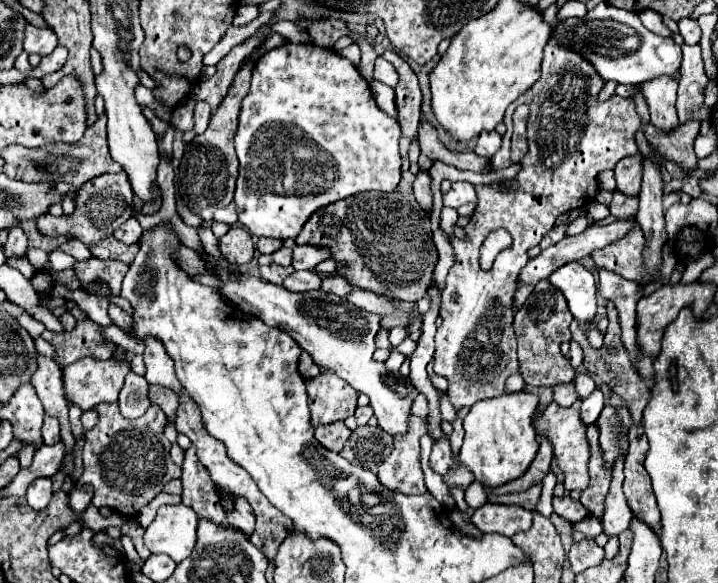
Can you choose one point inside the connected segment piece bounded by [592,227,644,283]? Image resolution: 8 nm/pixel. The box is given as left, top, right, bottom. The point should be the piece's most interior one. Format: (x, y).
(624, 257)

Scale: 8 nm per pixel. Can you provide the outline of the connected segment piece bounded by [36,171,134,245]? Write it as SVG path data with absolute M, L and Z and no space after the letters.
M124 171L120 173L106 173L100 177L90 179L82 185L76 197L76 211L72 217L54 217L54 215L42 215L36 219L36 227L42 235L58 237L58 235L72 235L74 239L92 245L98 243L104 237L110 237L114 229L118 229L126 219L132 217L132 187Z

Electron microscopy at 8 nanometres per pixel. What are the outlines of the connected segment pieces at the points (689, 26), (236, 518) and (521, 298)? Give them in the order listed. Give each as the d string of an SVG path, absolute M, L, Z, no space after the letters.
M684 17L684 19L678 21L678 27L680 27L680 35L684 37L684 41L686 41L688 45L698 45L698 43L700 43L702 31L700 31L698 21Z
M234 497L234 509L226 513L226 519L230 525L238 527L240 531L244 531L246 535L252 535L256 519L254 519L254 511L250 507L250 503L242 497Z
M523 286L516 290L514 307L512 308L514 314L516 314L521 309L526 299L532 293L533 289L534 288L531 286Z

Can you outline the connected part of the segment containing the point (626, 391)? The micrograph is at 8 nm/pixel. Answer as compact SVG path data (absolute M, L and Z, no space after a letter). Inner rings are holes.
M606 301L606 311L608 311L608 331L606 331L606 337L604 337L604 345L602 349L592 349L587 341L586 335L580 331L578 327L578 321L574 319L570 325L570 331L572 335L572 340L575 340L582 347L584 351L584 367L590 375L596 375L600 377L604 383L608 383L610 387L620 387L620 389L612 389L616 395L620 395L626 403L628 403L628 409L630 409L630 415L632 415L632 421L634 423L640 423L642 421L642 411L650 399L650 387L638 377L632 361L630 361L630 355L620 339L620 321L618 321L618 311L614 307L612 301Z

